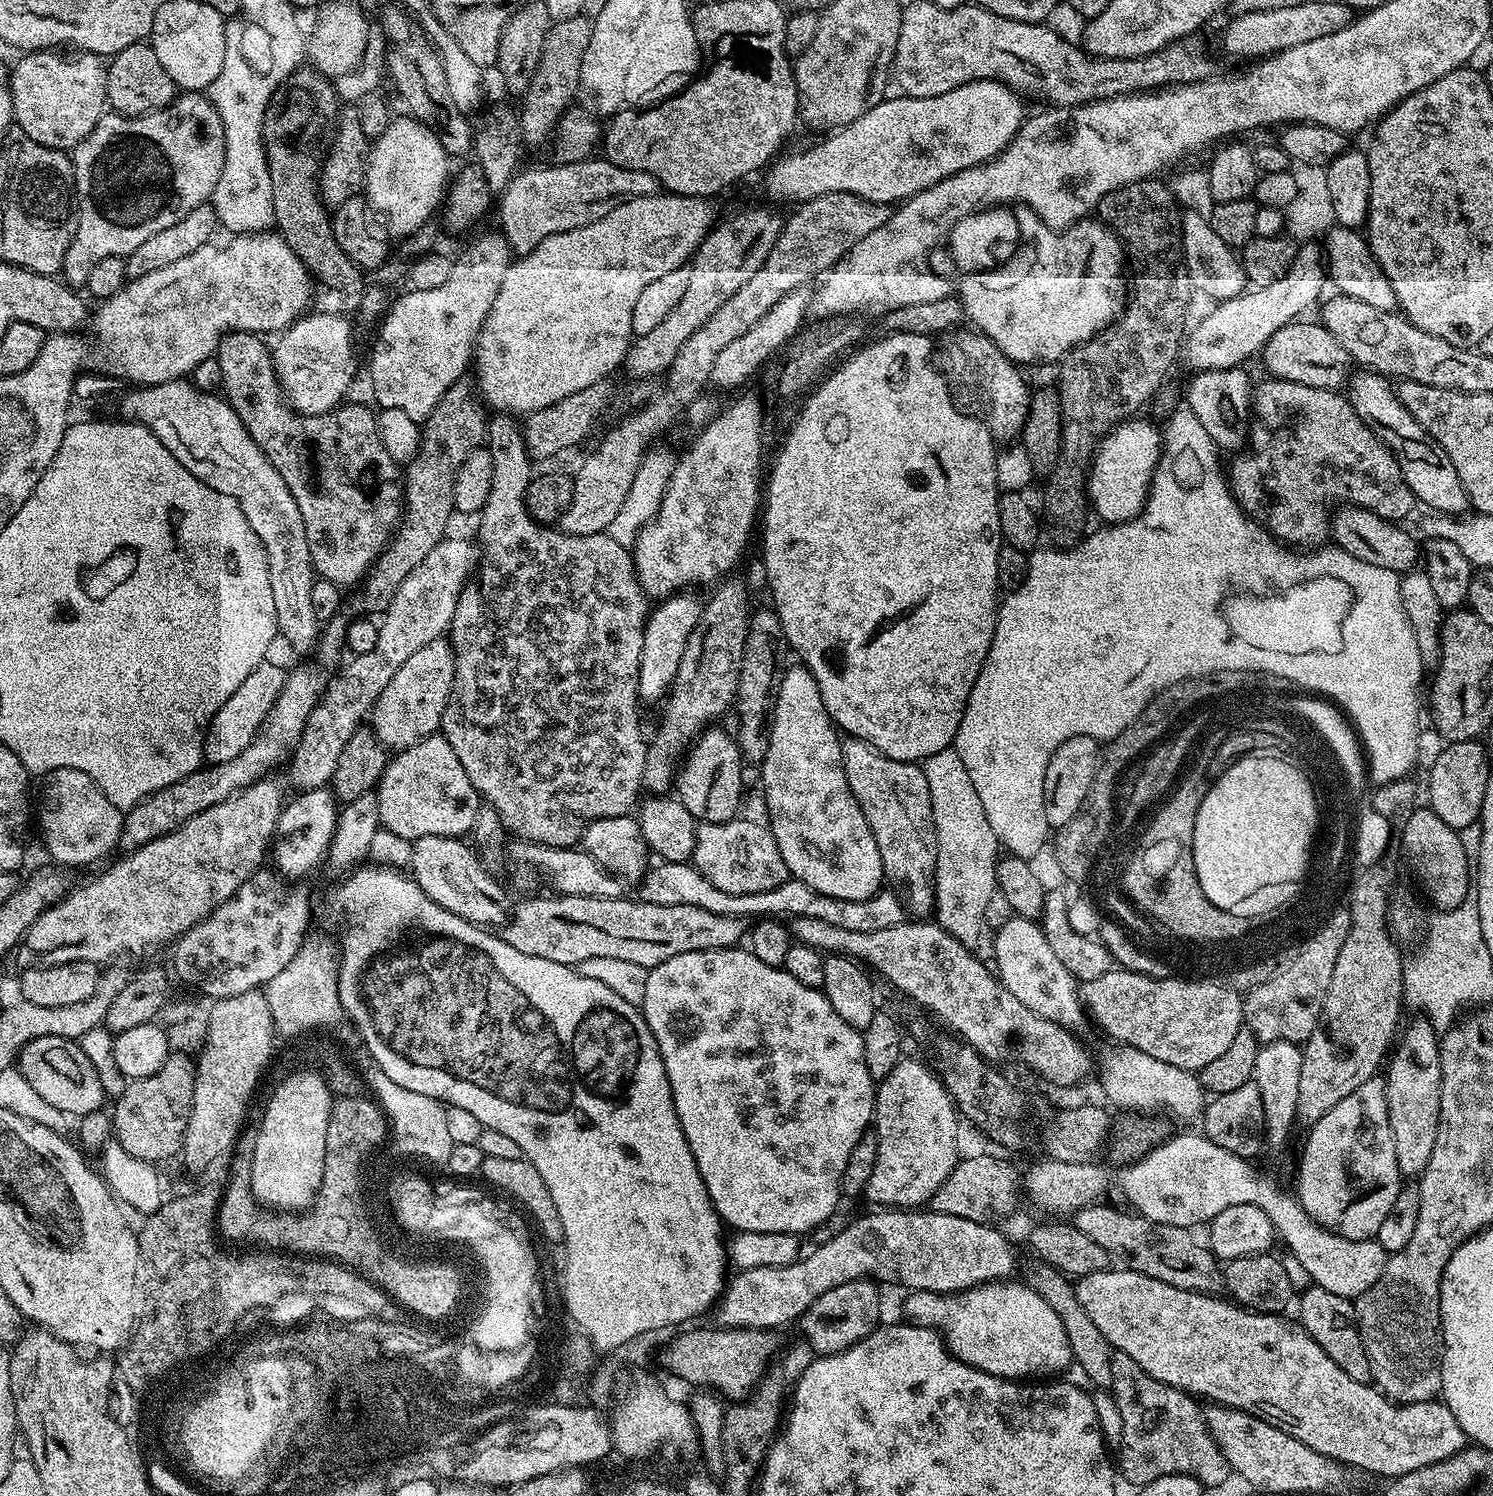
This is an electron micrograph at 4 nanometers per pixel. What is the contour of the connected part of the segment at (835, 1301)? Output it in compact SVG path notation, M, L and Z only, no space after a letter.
M871 1279L842 1282L842 1286L834 1286L807 1308L798 1321L803 1339L808 1341L820 1356L833 1356L846 1351L850 1346L862 1342L878 1325L880 1320L880 1292Z

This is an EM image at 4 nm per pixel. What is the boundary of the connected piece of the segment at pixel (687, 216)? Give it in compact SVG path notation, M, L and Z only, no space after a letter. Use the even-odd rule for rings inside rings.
M657 194L655 196L639 196L618 205L607 212L602 218L594 222L568 230L562 234L552 234L534 246L534 250L523 253L513 259L508 266L506 278L502 278L502 290L498 290L498 298L494 298L494 306L490 306L490 314L486 314L486 322L476 339L474 349L474 379L478 395L485 405L496 414L527 414L537 412L546 406L554 406L554 402L562 402L562 398L570 398L570 394L578 394L578 390L586 390L586 386L594 386L594 382L609 379L615 368L619 369L624 363L626 350L632 345L632 319L634 305L642 290L650 286L650 282L662 278L662 274L670 274L670 270L685 267L696 254L696 248L704 241L713 227L712 212L708 209L709 201L699 196L674 196L671 194Z

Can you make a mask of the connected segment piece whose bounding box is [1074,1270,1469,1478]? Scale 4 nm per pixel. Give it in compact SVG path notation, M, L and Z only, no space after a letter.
M1105 1270L1079 1277L1074 1284L1078 1302L1082 1302L1082 1310L1086 1310L1086 1314L1090 1314L1094 1326L1098 1326L1098 1330L1102 1330L1102 1334L1111 1342L1113 1349L1134 1358L1134 1362L1138 1362L1138 1366L1142 1366L1142 1370L1146 1370L1146 1374L1150 1374L1150 1378L1154 1378L1158 1382L1169 1384L1171 1388L1179 1388L1181 1392L1187 1392L1193 1398L1205 1396L1212 1404L1222 1404L1225 1408L1237 1408L1252 1416L1262 1416L1271 1424L1278 1425L1288 1436L1298 1438L1298 1442L1310 1446L1310 1450L1334 1458L1349 1469L1361 1468L1364 1472L1373 1472L1376 1476L1384 1476L1383 1478L1410 1474L1410 1470L1422 1470L1422 1466L1442 1462L1461 1452L1469 1443L1469 1438L1462 1430L1462 1426L1458 1426L1458 1418L1454 1418L1454 1414L1450 1414L1448 1407L1439 1399L1414 1402L1413 1404L1397 1404L1395 1400L1389 1400L1379 1388L1371 1383L1354 1382L1354 1378L1350 1378L1350 1374L1338 1370L1337 1364L1327 1356L1326 1350L1322 1350L1322 1346L1318 1346L1318 1342L1314 1342L1314 1338L1310 1338L1307 1330L1295 1319L1287 1320L1287 1315L1253 1312L1243 1306L1237 1306L1227 1299L1219 1300L1221 1298L1219 1295L1178 1290L1178 1286L1166 1286L1166 1282L1158 1282L1146 1274L1138 1274L1131 1270L1112 1271Z

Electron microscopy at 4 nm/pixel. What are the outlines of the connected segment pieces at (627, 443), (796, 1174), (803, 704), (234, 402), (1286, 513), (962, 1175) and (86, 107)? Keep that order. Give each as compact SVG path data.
M827 192L813 200L805 200L792 217L783 221L778 238L758 274L742 286L706 320L701 328L678 350L678 356L664 374L664 388L644 406L610 429L600 446L588 455L578 472L573 475L574 497L567 512L558 522L567 534L594 534L607 531L618 516L638 466L647 455L649 440L664 431L680 414L701 399L704 383L712 379L714 358L728 343L734 342L754 326L786 294L811 285L811 280L833 268L866 234L878 230L892 216L893 209L886 204L875 204L860 196L845 192Z
M744 946L674 954L674 958L666 958L666 962L648 969L642 1011L644 1020L658 1042L658 1050L666 1066L666 1078L670 1078L678 1122L682 1122L686 1142L690 1142L694 1162L698 1162L702 1182L706 1182L710 1202L721 1221L736 1232L758 1234L805 1234L814 1231L819 1224L826 1223L842 1201L840 1183L842 1170L846 1170L846 1161L874 1120L877 1085L870 1078L870 1070L866 1070L861 1029L850 1026L850 1022L845 1022L834 1011L834 1006L830 1006L830 998L826 998L823 990L802 986L802 982L797 982L785 968L766 966L766 962L754 958L754 954Z
M803 666L790 668L781 675L776 690L770 746L759 769L760 776L764 779L764 804L768 807L769 820L767 823L772 829L772 836L778 842L778 850L788 871L795 879L806 882L806 886L814 886L814 890L822 894L830 894L830 898L869 900L881 891L883 884L880 883L885 883L886 877L882 854L878 854L878 846L866 822L866 814L862 814L850 790L850 782L846 782L840 749L841 733L832 723L822 702L822 694L818 694L818 682L814 682L810 670Z
M227 332L220 339L220 345L216 347L214 359L222 370L220 383L223 395L226 397L228 405L234 409L240 421L244 423L250 438L254 438L254 442L262 450L262 454L266 454L270 458L274 470L278 470L278 474L282 474L290 494L294 494L294 502L298 502L298 510L302 514L302 522L306 526L306 538L308 539L310 554L312 555L313 573L319 579L329 580L341 586L356 583L356 585L359 585L371 572L372 565L375 564L376 559L384 553L385 548L388 547L394 533L397 531L398 525L401 523L402 501L404 498L401 469L390 458L390 454L386 454L386 446L382 446L382 438L378 434L377 413L375 411L371 412L366 405L345 403L343 406L333 408L331 412L323 412L320 416L302 416L297 414L292 405L288 403L284 393L280 391L279 384L276 383L276 371L272 366L272 353L269 345L264 345L260 340L263 339L255 332Z
M1264 378L1254 388L1246 447L1233 456L1236 457L1232 465L1227 465L1226 475L1240 507L1277 540L1300 550L1315 550L1329 539L1332 500L1340 500L1336 502L1344 506L1365 508L1393 522L1403 521L1403 516L1410 515L1412 507L1418 504L1398 466L1395 452L1374 435L1362 418L1358 418L1347 395L1331 388Z
M965 1155L955 1166L954 1170L938 1186L938 1190L931 1198L931 1211L942 1214L954 1214L958 1218L970 1218L981 1222L987 1221L988 1216L1008 1216L1016 1208L1016 1203L1022 1200L1022 1176L1008 1160L999 1160L996 1156L968 1156Z
M45 50L42 52L29 52L21 55L16 65L11 65L8 88L12 91L12 114L15 123L34 142L42 146L50 146L61 150L71 150L81 144L94 130L98 118L106 111L108 91L106 78L108 69L105 61L92 52L72 50L65 54L60 50Z

